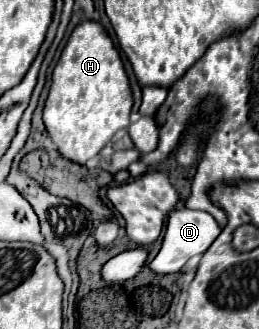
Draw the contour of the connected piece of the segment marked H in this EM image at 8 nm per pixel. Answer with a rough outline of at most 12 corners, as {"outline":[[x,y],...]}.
{"outline":[[79,22],[43,108],[59,154],[89,162],[129,126],[107,30]]}

